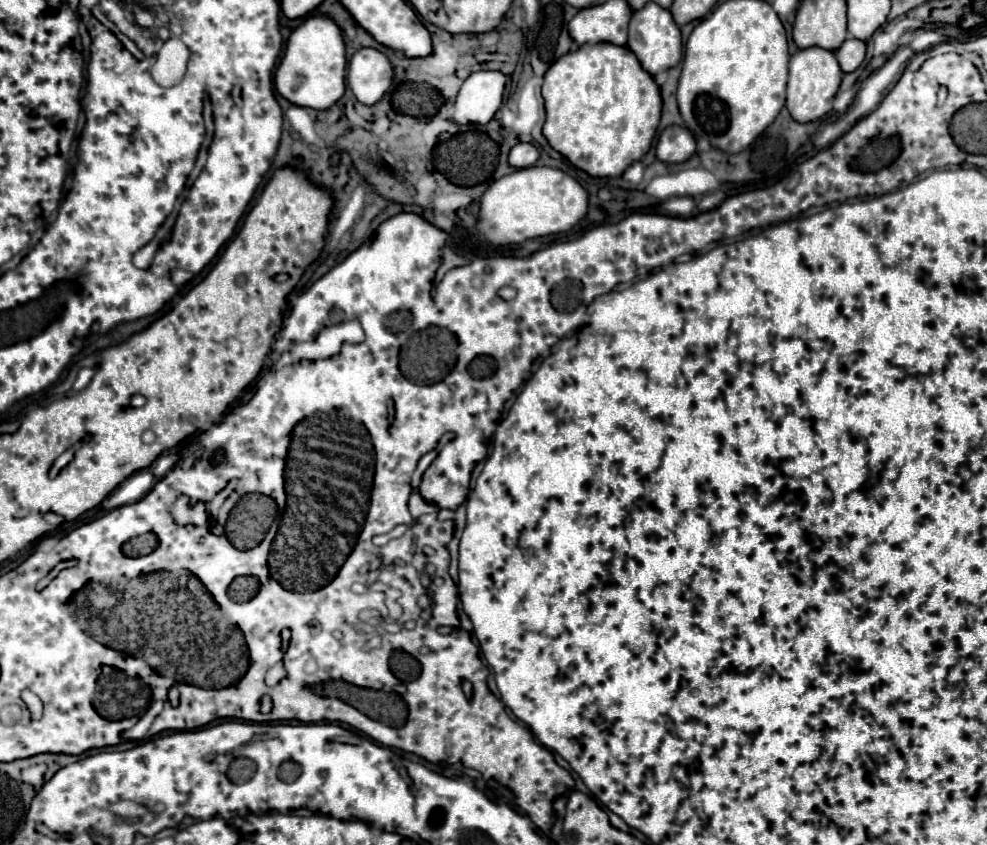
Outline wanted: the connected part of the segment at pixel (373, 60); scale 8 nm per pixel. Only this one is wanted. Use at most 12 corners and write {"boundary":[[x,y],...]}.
{"boundary":[[359,49],[347,71],[351,93],[375,105],[393,85],[377,49]]}

